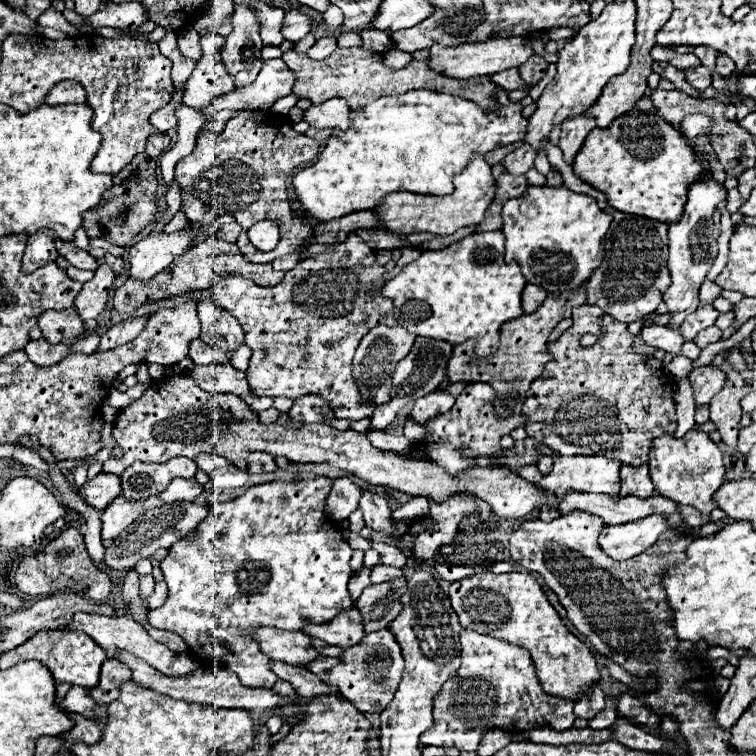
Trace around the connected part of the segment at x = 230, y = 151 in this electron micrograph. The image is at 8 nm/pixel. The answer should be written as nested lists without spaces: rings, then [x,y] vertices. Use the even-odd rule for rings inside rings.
[[[245,110],[235,118],[227,120],[221,132],[199,134],[195,150],[181,158],[175,166],[175,180],[181,184],[183,212],[191,222],[211,224],[223,214],[233,214],[237,224],[243,228],[243,234],[237,238],[239,250],[253,262],[271,262],[295,254],[301,240],[309,238],[313,228],[305,224],[289,206],[287,198],[287,178],[299,166],[315,160],[319,154],[319,142],[297,134],[289,116],[279,116],[263,110]],[[259,220],[273,220],[283,240],[271,252],[259,252],[247,238],[247,230]],[[287,240],[287,246],[283,246]],[[287,248],[287,250],[285,250]]]

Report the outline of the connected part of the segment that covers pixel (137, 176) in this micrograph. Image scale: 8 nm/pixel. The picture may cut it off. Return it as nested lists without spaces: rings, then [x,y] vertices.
[[[151,134],[147,138],[145,152],[135,156],[123,172],[115,176],[115,184],[111,190],[103,194],[103,200],[99,206],[87,210],[83,214],[83,228],[89,238],[103,238],[107,242],[113,242],[117,246],[129,246],[135,242],[139,232],[149,226],[155,220],[157,214],[157,160],[159,156],[171,148],[171,136],[169,134]]]

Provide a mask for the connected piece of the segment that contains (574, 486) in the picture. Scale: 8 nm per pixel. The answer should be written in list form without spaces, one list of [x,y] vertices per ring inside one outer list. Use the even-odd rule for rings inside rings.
[[[555,456],[553,470],[539,484],[557,494],[579,490],[619,496],[619,466],[605,456]]]

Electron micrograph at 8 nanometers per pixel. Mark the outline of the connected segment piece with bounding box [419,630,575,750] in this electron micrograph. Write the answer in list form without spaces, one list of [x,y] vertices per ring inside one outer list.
[[[473,630],[461,634],[461,646],[461,666],[457,674],[443,684],[443,700],[433,702],[434,723],[420,736],[423,746],[477,750],[481,736],[489,728],[517,732],[537,726],[551,726],[553,730],[573,726],[573,700],[547,694],[541,688],[531,654],[527,654],[525,648]]]

